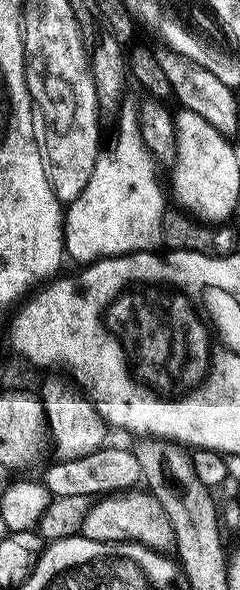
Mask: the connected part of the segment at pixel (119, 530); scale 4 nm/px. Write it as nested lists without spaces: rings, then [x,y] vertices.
[[[133,489],[123,493],[113,493],[97,498],[89,506],[82,517],[79,534],[90,541],[102,541],[103,543],[124,543],[127,541],[132,545],[143,545],[148,549],[161,549],[173,542],[173,531],[168,515],[158,499],[147,489]]]

